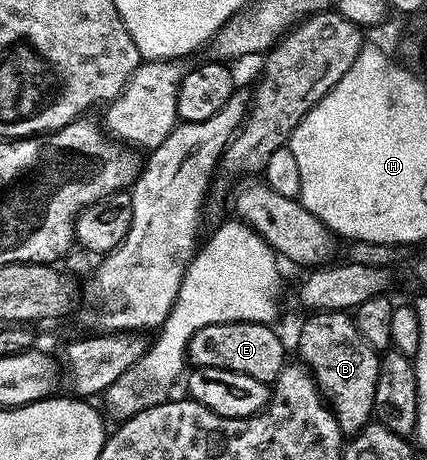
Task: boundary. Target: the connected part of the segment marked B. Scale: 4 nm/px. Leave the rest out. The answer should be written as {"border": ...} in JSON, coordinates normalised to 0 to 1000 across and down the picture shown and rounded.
{"border":[[[756,676],[726,683],[721,691],[705,711],[705,739],[696,746],[705,761],[703,787],[721,798],[761,874],[780,887],[780,902],[794,915],[803,943],[810,950],[838,946],[878,911],[874,883],[892,772],[869,750],[859,750],[824,683]]]}

